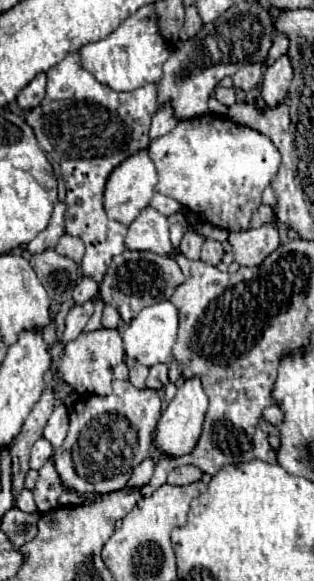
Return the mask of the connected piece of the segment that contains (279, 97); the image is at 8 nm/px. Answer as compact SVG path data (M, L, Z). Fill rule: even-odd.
M281 56L273 66L269 66L265 70L263 84L261 84L261 96L263 96L267 108L279 106L285 100L291 78L293 78L293 68L291 68L291 60L287 56Z

